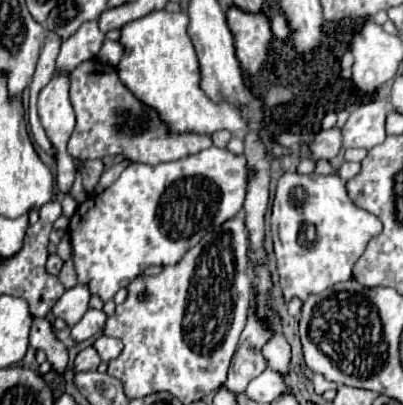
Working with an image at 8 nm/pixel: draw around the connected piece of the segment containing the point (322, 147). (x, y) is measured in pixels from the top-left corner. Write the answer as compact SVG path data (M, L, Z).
M328 129L328 131L320 131L316 135L316 139L308 145L310 149L310 159L318 161L318 159L326 159L330 161L340 149L342 149L342 133L340 129Z

